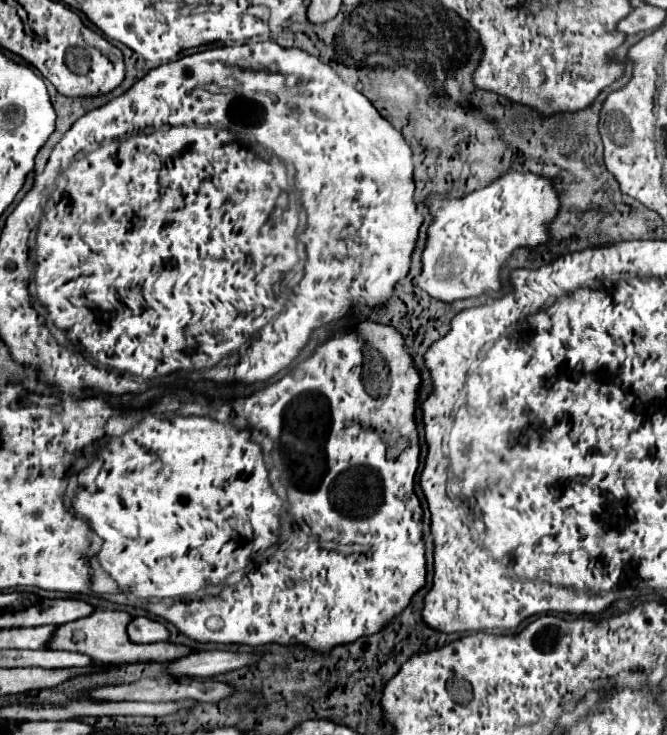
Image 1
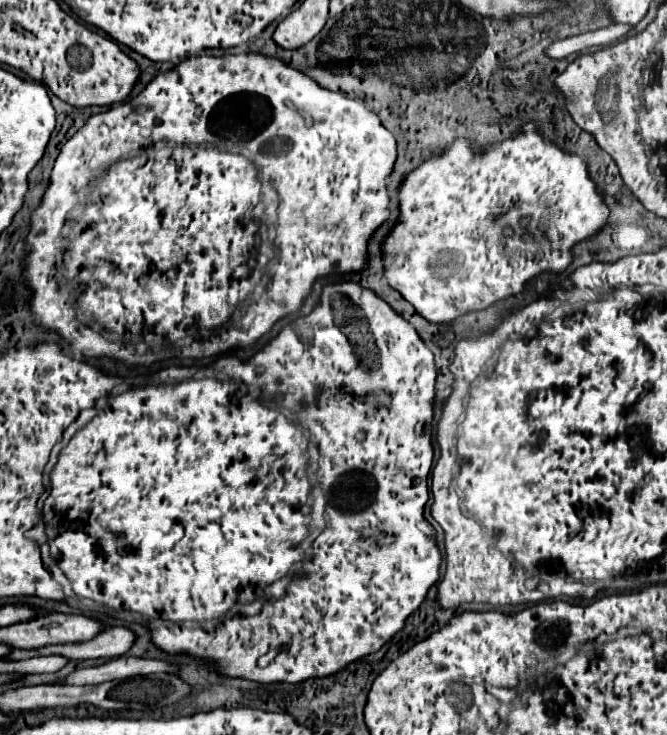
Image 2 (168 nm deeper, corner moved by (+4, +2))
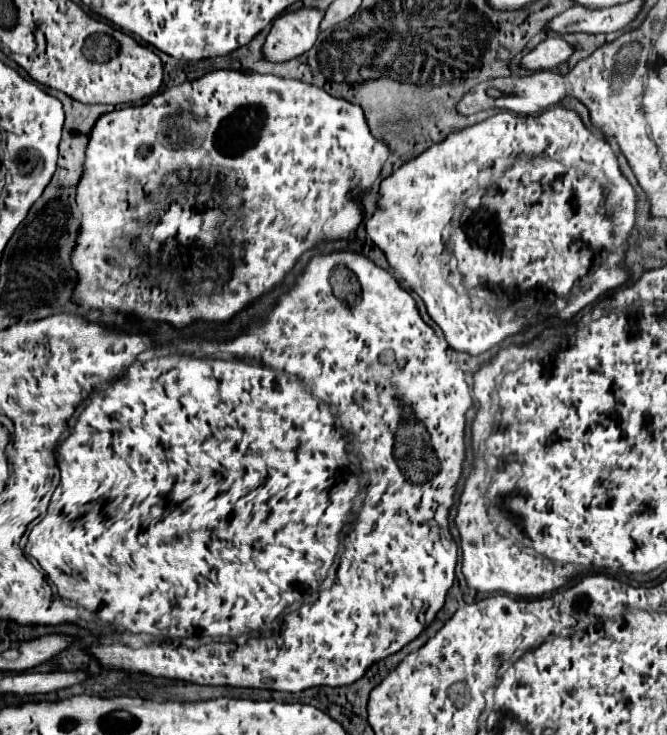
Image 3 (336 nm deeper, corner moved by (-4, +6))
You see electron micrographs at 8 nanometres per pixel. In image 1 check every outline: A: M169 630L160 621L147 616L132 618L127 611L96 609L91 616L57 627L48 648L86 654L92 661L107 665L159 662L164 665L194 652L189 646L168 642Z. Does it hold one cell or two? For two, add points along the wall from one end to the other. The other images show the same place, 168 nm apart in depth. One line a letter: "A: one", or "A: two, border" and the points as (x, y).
A: two, border (132, 618), (126, 628), (126, 634), (132, 641), (136, 643), (166, 641)

